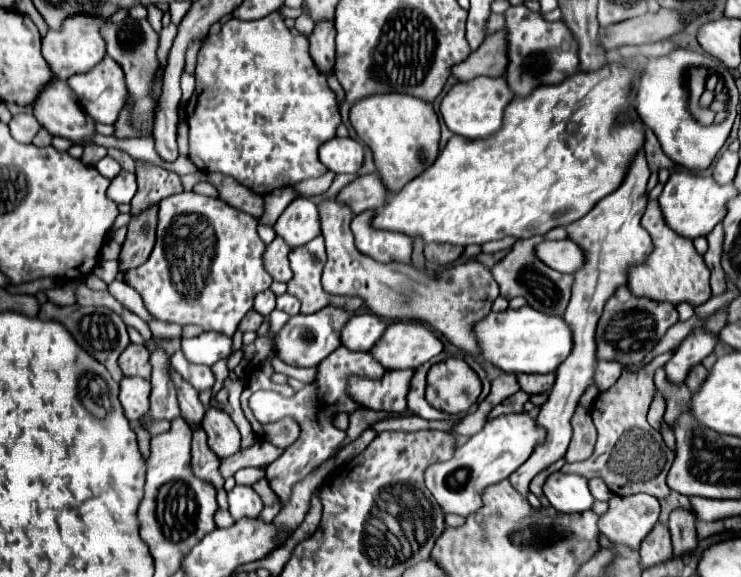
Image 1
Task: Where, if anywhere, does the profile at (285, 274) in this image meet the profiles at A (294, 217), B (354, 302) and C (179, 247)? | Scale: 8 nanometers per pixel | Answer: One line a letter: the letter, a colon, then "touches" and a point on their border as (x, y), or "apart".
A: touches (285, 241)
B: touches (289, 265)
C: touches (263, 264)

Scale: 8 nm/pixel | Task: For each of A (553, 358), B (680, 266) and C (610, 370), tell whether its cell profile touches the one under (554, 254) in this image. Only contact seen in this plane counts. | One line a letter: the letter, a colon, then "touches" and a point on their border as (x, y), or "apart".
A: apart
B: apart
C: apart

